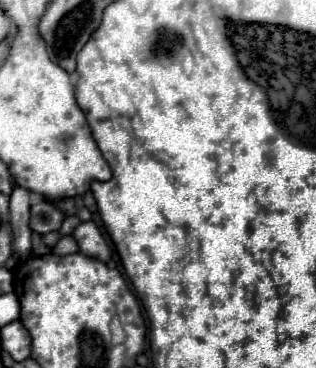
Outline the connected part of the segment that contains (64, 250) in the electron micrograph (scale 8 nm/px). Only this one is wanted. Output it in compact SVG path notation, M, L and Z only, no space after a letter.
M64 236L64 238L60 238L60 242L54 246L52 252L58 254L58 256L66 256L66 254L78 252L78 246L76 246L76 242L74 242L72 236Z

